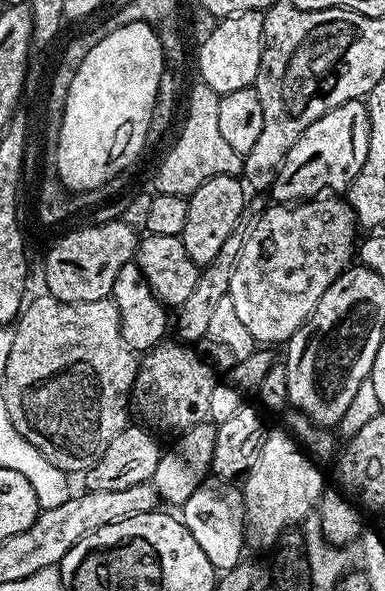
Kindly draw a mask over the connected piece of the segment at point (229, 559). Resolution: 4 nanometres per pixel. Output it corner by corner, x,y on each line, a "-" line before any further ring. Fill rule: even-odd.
205,483
199,485
186,499
182,507
182,520
184,526
194,535
198,547
206,551
206,559
218,570
230,570
242,560
246,542
244,540
244,494
239,488
235,489
232,483

